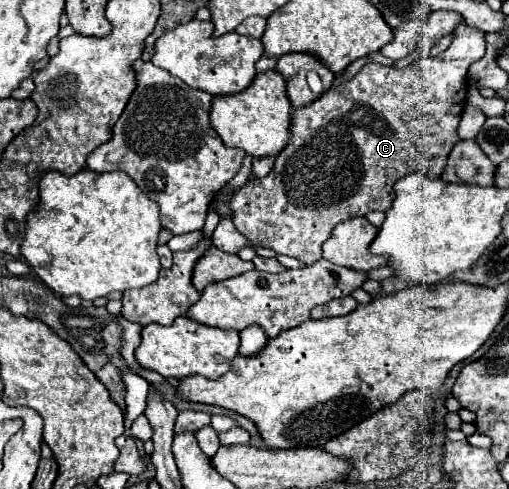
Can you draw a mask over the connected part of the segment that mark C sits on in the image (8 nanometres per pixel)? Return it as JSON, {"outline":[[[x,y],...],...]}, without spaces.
{"outline":[[[459,25],[455,29],[455,37],[453,37],[449,49],[445,49],[441,55],[419,59],[419,61],[411,63],[411,67],[405,67],[405,69],[385,67],[381,63],[369,63],[357,75],[353,75],[349,81],[345,81],[343,85],[331,85],[319,99],[315,99],[313,103],[309,103],[305,107],[295,109],[293,115],[291,115],[291,119],[293,119],[293,123],[291,123],[293,137],[289,141],[289,145],[275,157],[275,165],[273,165],[271,173],[265,179],[257,179],[253,183],[247,183],[245,187],[241,187],[233,195],[231,207],[233,207],[233,223],[235,223],[237,231],[243,233],[253,245],[269,247],[275,253],[283,253],[283,255],[299,259],[303,265],[313,265],[315,261],[321,259],[321,245],[329,239],[335,225],[339,225],[339,223],[343,223],[347,219],[353,219],[353,217],[365,217],[371,211],[387,211],[391,207],[391,203],[393,203],[393,197],[395,197],[393,195],[393,185],[401,177],[405,177],[409,173],[415,173],[415,171],[423,171],[431,179],[441,177],[443,171],[445,171],[447,157],[449,157],[453,145],[459,141],[457,127],[459,127],[461,113],[463,113],[465,103],[467,103],[467,69],[469,69],[471,63],[479,61],[483,55],[485,55],[485,33],[477,33],[477,29],[469,29],[469,25]]]}

